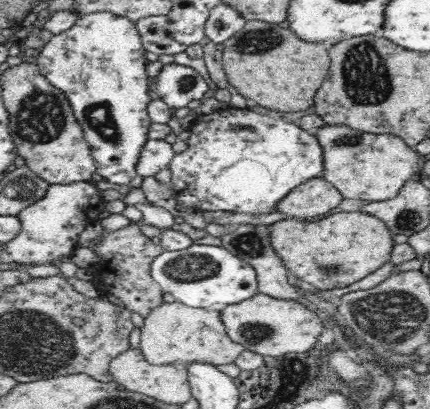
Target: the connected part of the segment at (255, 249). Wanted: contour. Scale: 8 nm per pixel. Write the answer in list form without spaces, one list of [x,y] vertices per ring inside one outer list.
[[[229,225],[227,227],[228,227],[228,233],[222,238],[222,246],[225,247],[228,251],[230,251],[231,254],[234,254],[235,256],[238,256],[239,258],[242,258],[245,262],[249,262],[250,265],[256,270],[257,281],[259,281],[259,286],[258,286],[258,292],[259,293],[266,294],[267,296],[273,297],[275,299],[297,301],[297,303],[303,303],[303,305],[305,305],[305,307],[309,307],[309,309],[312,309],[312,308],[310,308],[311,305],[308,306],[308,305],[304,304],[306,302],[305,297],[304,297],[303,294],[298,293],[298,289],[296,288],[296,286],[291,286],[291,284],[289,284],[288,278],[287,278],[289,270],[287,270],[287,268],[285,268],[284,262],[279,258],[279,256],[277,256],[277,253],[275,252],[275,249],[273,249],[273,247],[271,246],[271,239],[270,239],[270,236],[269,236],[270,227],[266,227],[264,225],[257,226],[257,227],[253,227],[253,226],[250,226],[250,225]]]

